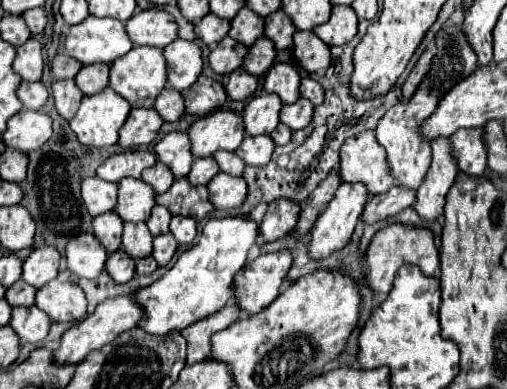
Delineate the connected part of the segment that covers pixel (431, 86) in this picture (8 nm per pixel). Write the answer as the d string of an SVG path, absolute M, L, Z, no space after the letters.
M447 25L441 31L435 33L435 47L439 47L437 55L431 61L429 73L425 79L419 83L417 91L407 103L393 105L379 121L377 125L377 141L385 147L387 151L387 161L391 165L393 177L399 181L399 185L417 189L429 169L431 163L431 143L421 135L421 125L423 119L431 117L435 107L439 105L441 97L449 93L459 81L463 81L467 75L471 75L477 69L477 55L473 47L469 45L461 25Z

